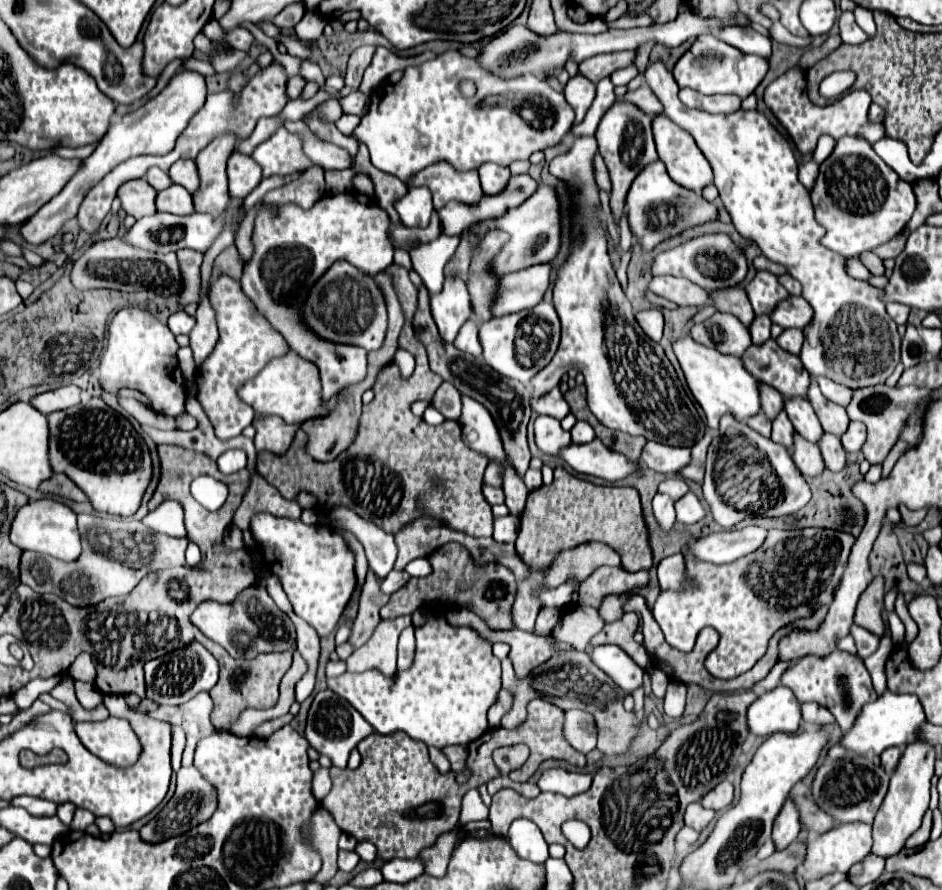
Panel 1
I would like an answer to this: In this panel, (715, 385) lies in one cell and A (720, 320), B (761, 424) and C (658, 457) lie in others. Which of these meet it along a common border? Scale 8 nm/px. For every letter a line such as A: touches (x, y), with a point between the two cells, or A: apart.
A: touches (712, 347)
B: touches (751, 416)
C: apart

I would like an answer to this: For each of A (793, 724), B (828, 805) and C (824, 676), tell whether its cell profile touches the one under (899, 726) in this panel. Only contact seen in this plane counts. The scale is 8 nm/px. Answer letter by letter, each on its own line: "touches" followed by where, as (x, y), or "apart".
A: apart
B: touches (858, 754)
C: touches (859, 712)

